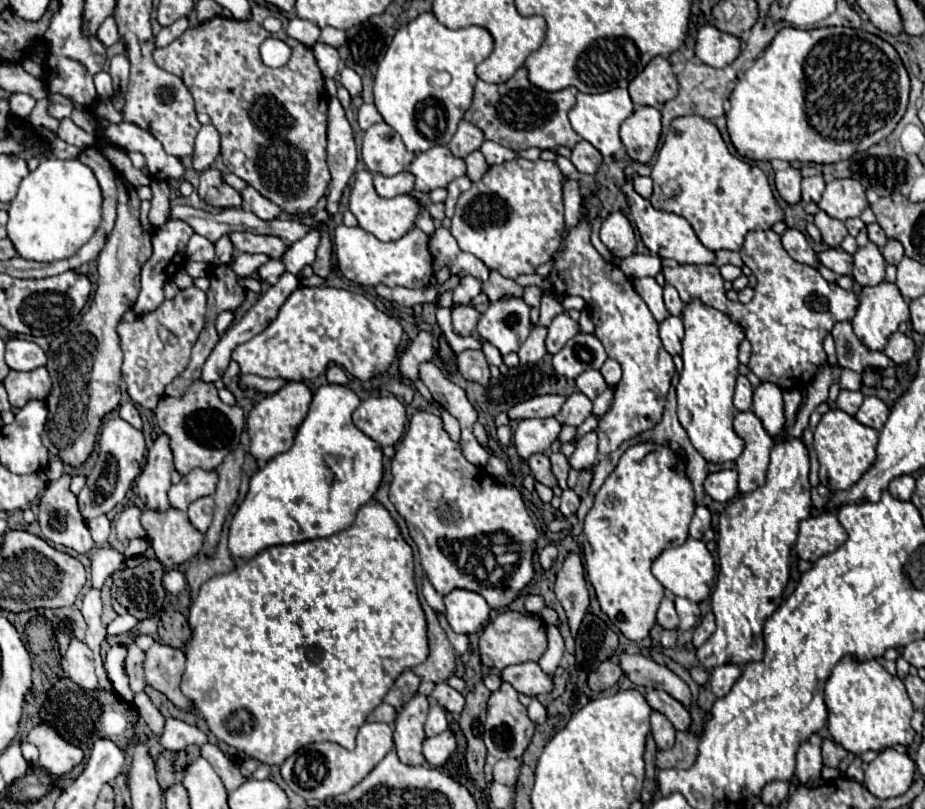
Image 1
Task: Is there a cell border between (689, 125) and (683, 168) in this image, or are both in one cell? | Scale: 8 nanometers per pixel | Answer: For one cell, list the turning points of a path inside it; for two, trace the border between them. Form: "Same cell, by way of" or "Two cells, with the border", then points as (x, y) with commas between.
Same cell, by way of (689, 162)

